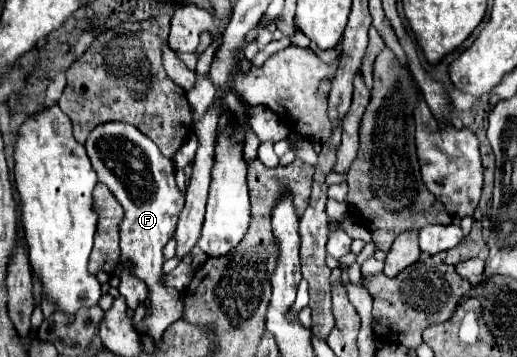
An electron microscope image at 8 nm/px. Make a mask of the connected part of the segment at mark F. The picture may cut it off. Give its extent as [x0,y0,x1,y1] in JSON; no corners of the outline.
[84,122,184,340]

